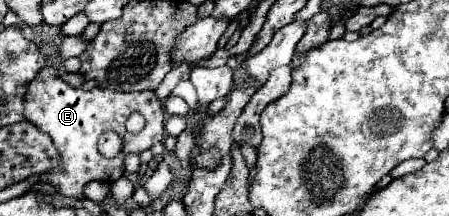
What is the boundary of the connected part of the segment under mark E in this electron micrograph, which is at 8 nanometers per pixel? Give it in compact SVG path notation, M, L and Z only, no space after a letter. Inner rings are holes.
M45 67L29 83L25 93L23 117L33 125L37 125L43 133L47 133L53 139L53 145L57 145L57 151L61 153L61 165L45 173L41 177L41 183L53 185L65 197L85 199L83 187L89 181L101 181L101 183L117 181L125 171L123 167L125 155L129 153L141 155L143 151L151 149L155 143L161 143L165 139L165 109L163 103L157 99L155 91L119 93L99 87L83 91L83 89L73 89L69 83L61 81L55 75L55 71L57 71L55 67ZM133 111L139 111L147 119L147 125L139 135L127 133L125 129L125 121ZM109 129L117 131L125 141L123 151L115 159L101 157L101 153L97 151L97 139L101 137L101 133Z

